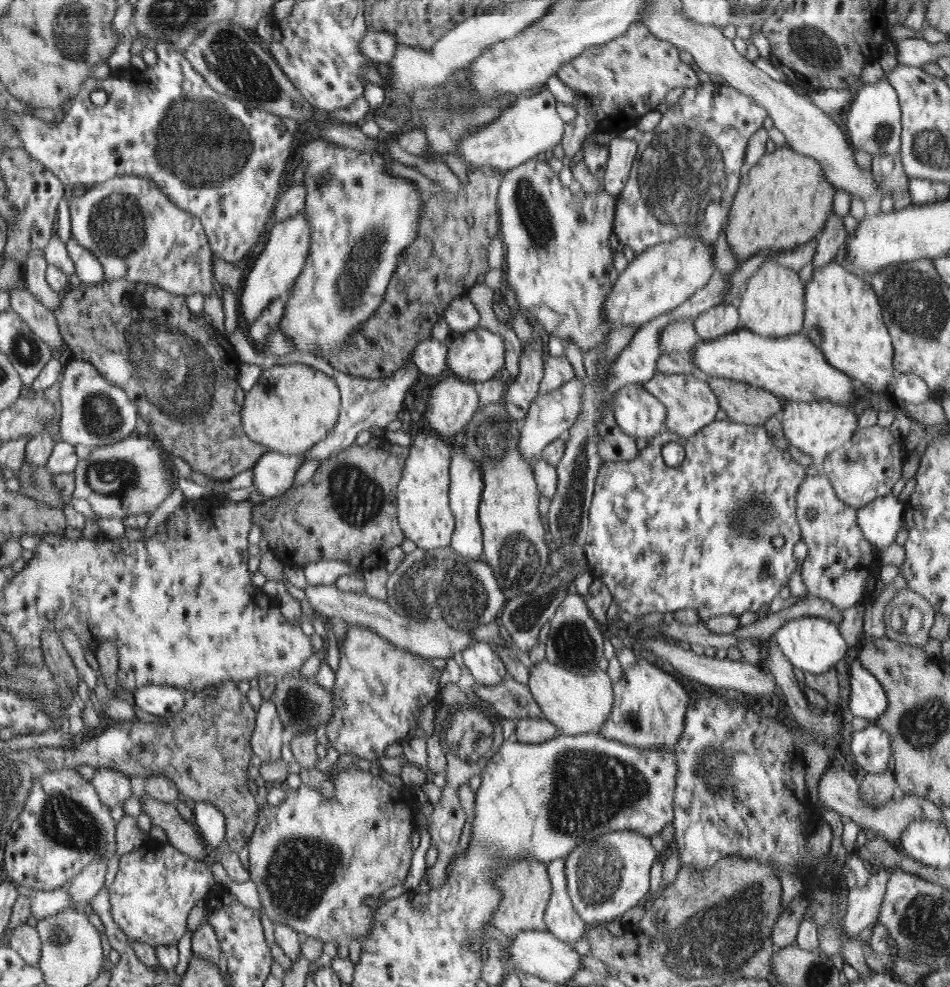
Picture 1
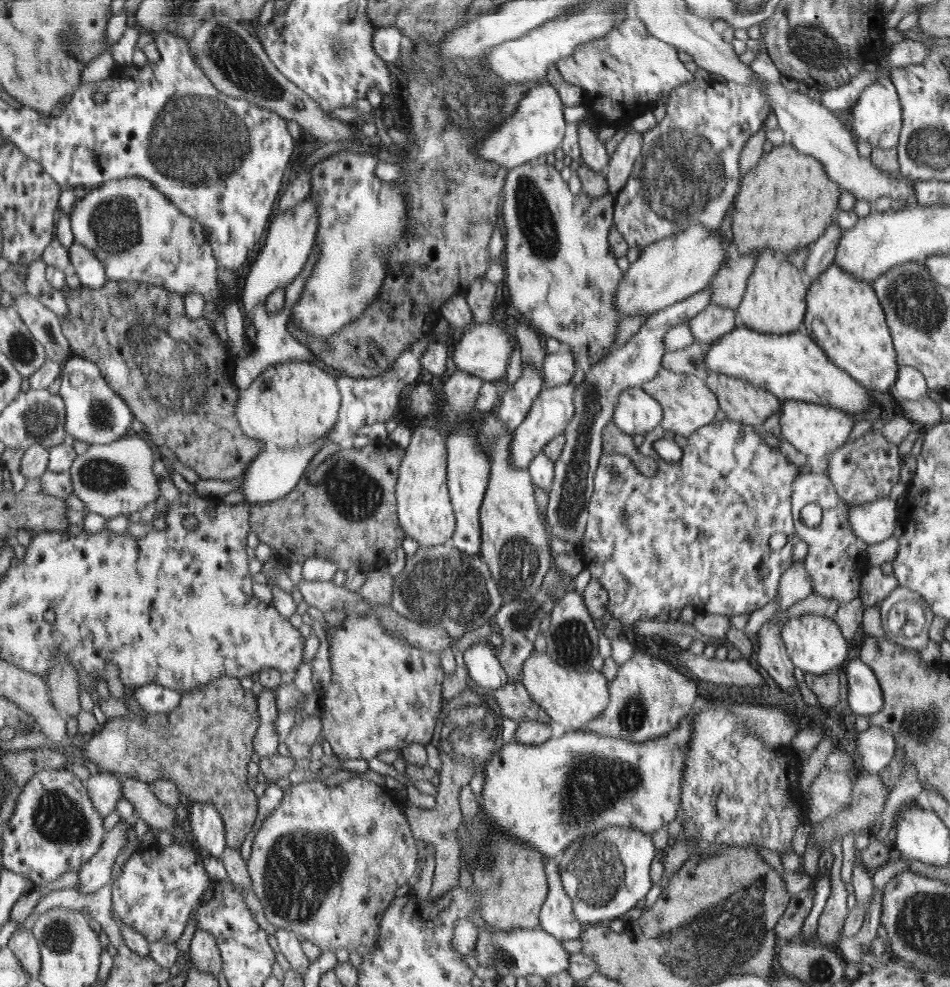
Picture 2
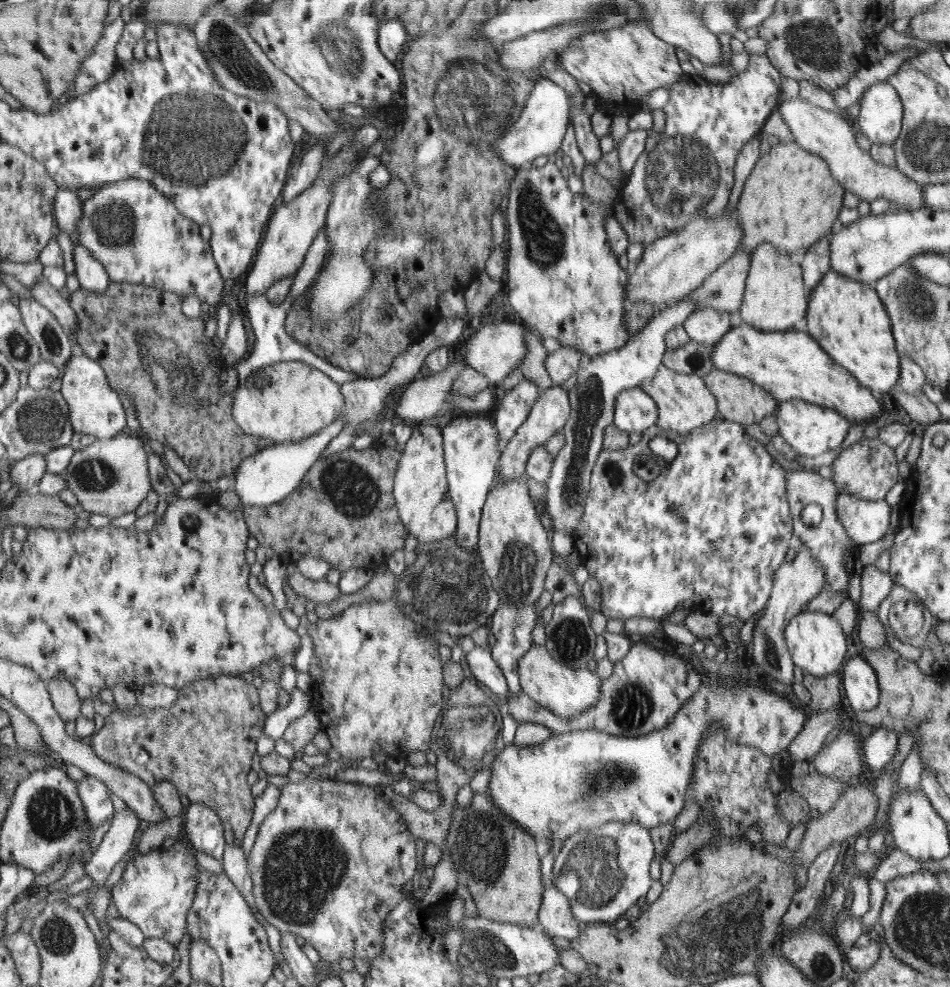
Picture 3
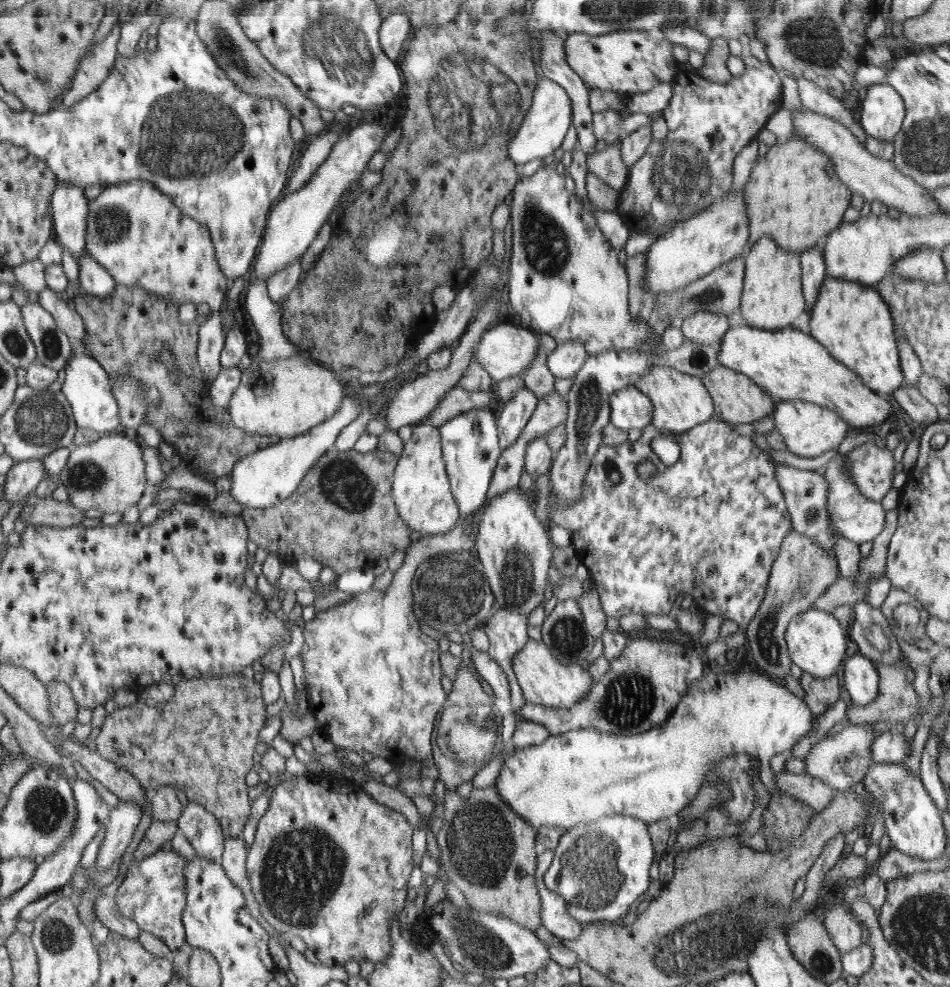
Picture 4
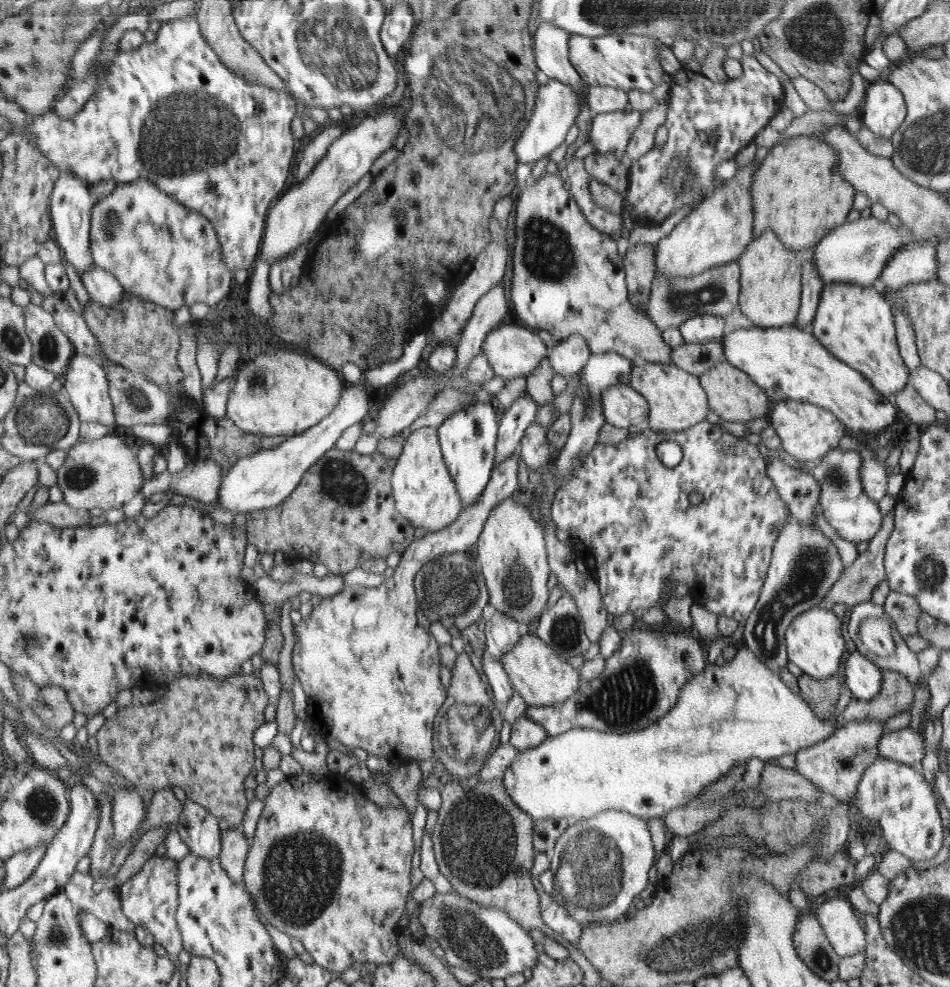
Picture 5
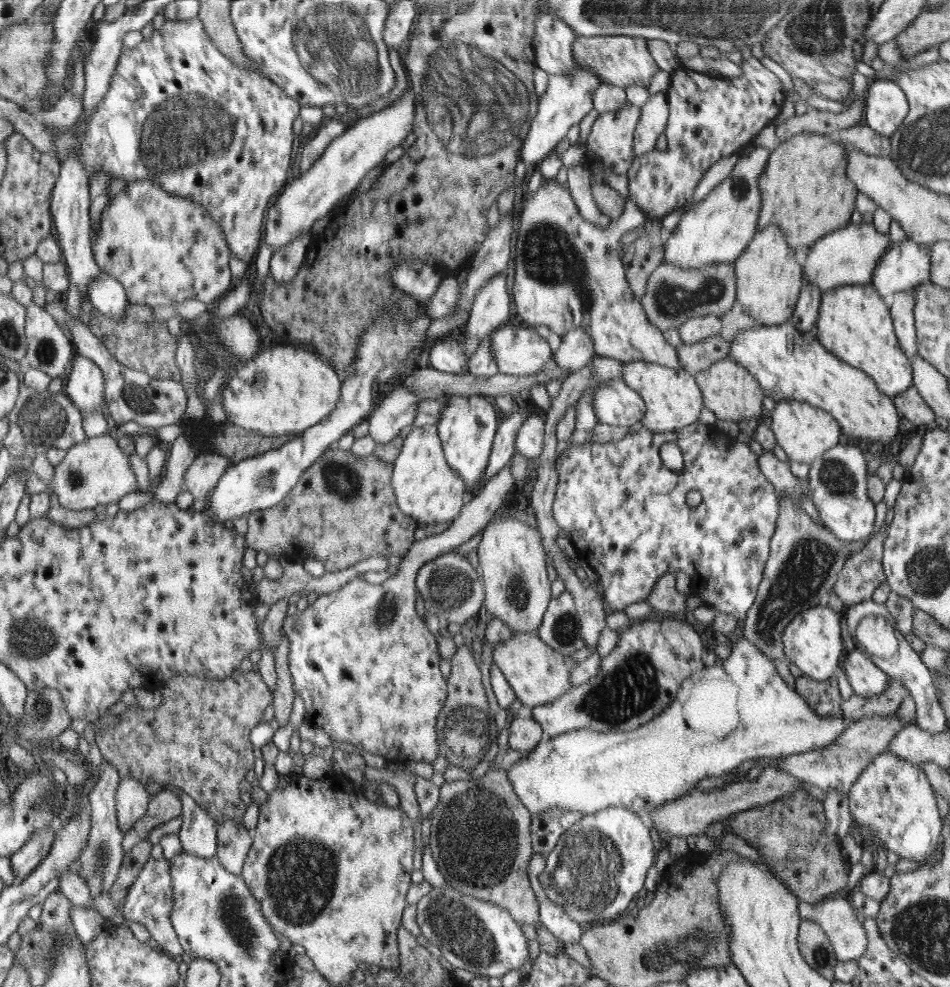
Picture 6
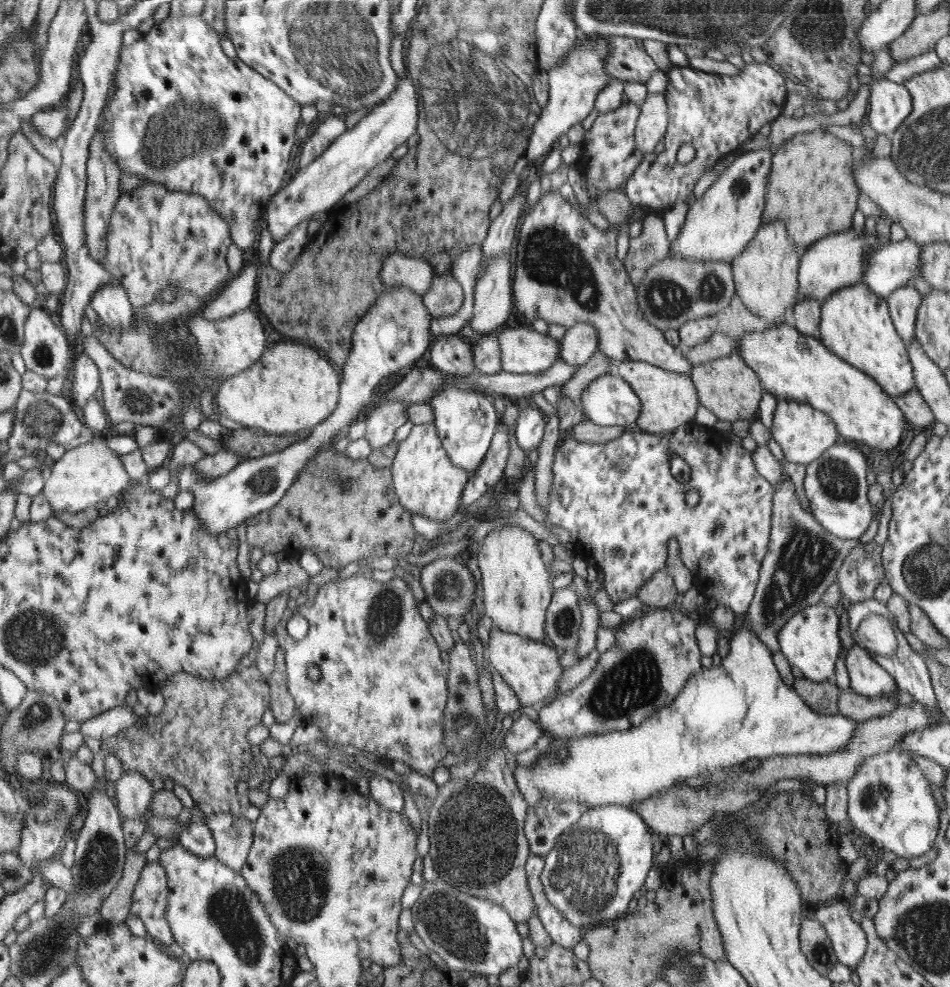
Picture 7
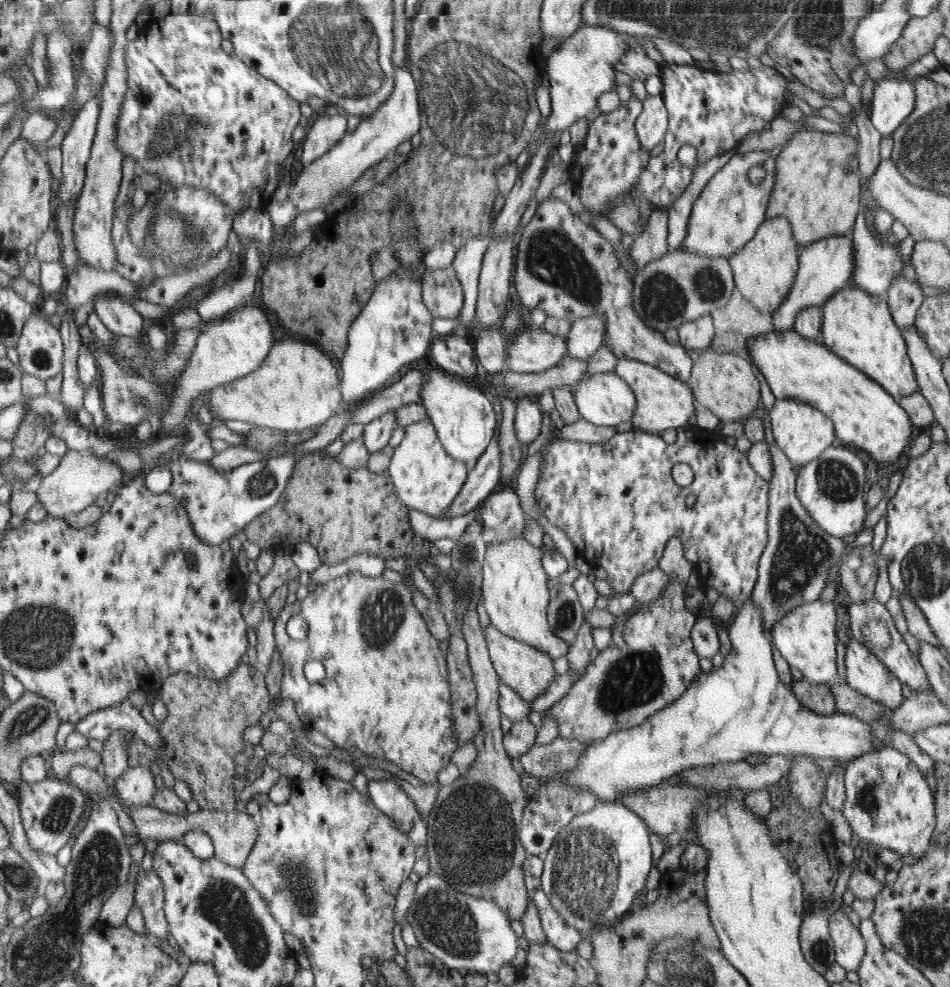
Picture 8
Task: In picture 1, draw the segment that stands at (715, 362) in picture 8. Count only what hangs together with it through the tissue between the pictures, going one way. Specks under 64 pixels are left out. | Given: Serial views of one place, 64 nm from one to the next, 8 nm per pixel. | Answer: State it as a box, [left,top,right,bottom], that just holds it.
[706,377,782,424]

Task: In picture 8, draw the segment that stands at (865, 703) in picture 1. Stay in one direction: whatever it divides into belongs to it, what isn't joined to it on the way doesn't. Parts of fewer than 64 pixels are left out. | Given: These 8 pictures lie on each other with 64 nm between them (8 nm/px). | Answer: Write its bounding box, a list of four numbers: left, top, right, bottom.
[846,637,902,712]

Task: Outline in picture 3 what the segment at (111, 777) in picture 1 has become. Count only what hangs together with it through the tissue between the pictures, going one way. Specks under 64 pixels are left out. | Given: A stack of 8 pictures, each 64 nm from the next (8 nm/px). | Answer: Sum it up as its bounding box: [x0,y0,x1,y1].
[78,776,115,830]

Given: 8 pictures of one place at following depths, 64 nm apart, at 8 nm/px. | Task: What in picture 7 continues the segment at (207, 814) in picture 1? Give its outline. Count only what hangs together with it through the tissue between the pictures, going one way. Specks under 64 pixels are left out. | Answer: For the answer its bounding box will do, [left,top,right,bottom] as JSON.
[174,784,215,859]

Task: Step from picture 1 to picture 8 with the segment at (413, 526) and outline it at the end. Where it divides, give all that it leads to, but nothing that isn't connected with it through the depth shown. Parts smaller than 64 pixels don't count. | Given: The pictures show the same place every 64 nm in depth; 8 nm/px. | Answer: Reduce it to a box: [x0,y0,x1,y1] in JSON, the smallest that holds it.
[388,417,470,519]

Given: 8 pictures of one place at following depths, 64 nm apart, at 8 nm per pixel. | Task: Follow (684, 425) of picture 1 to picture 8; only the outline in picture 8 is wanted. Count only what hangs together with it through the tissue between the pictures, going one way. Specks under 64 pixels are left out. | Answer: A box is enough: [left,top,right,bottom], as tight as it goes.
[616,359,694,432]

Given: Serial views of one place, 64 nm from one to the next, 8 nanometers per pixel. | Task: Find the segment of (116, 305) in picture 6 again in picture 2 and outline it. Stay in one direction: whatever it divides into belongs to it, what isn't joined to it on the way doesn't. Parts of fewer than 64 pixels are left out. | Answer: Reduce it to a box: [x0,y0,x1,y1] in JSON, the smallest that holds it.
[68,242,108,291]

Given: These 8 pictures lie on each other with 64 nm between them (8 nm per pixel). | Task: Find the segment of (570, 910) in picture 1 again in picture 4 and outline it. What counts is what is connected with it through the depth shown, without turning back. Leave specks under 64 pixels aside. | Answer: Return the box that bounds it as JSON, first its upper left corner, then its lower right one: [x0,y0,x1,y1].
[535,850,581,940]

